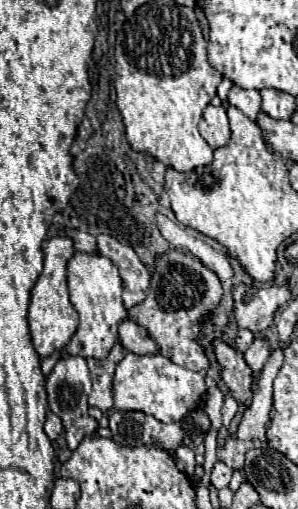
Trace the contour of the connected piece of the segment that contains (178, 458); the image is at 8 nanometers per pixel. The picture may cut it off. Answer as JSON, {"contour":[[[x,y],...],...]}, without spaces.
{"contour":[[[179,446],[175,450],[175,462],[177,462],[177,468],[187,474],[187,476],[193,476],[193,470],[195,470],[195,452],[191,446]]]}

